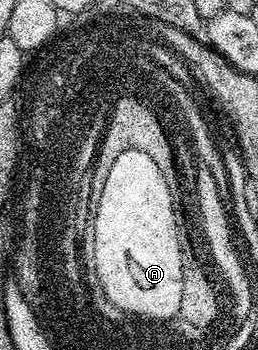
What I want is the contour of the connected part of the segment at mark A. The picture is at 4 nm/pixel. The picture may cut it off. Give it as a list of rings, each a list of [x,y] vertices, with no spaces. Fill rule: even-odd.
[[[120,154],[115,160],[115,164],[111,164],[111,172],[107,172],[107,180],[103,184],[100,194],[96,195],[97,215],[94,215],[93,221],[96,224],[95,232],[95,278],[98,285],[101,286],[108,300],[108,305],[121,306],[121,310],[125,314],[134,314],[137,318],[150,318],[153,322],[165,322],[176,319],[180,312],[180,303],[177,299],[181,296],[181,270],[180,255],[177,252],[176,231],[179,229],[177,222],[177,214],[175,204],[171,200],[171,188],[167,188],[167,180],[163,178],[163,172],[159,172],[159,166],[149,161],[149,158],[143,154]]]

